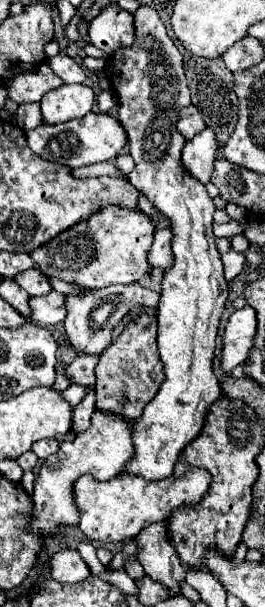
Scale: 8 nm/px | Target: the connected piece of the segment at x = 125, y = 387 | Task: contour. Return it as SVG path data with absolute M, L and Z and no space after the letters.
M142 312L140 318L130 322L124 332L100 354L96 366L96 408L122 414L128 420L138 420L144 406L158 392L164 382L162 360L156 346L156 316Z

